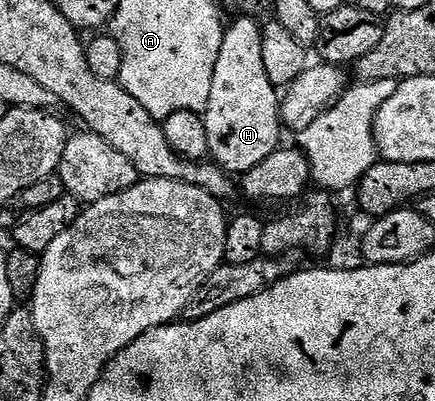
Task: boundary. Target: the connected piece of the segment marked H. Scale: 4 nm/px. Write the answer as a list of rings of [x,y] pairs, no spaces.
[[[238,17],[226,24],[221,41],[221,53],[217,53],[217,65],[213,69],[213,85],[209,89],[209,105],[202,112],[205,133],[209,137],[209,155],[228,173],[242,173],[261,165],[269,153],[279,150],[281,140],[281,95],[269,81],[261,58],[263,29],[255,17]]]

